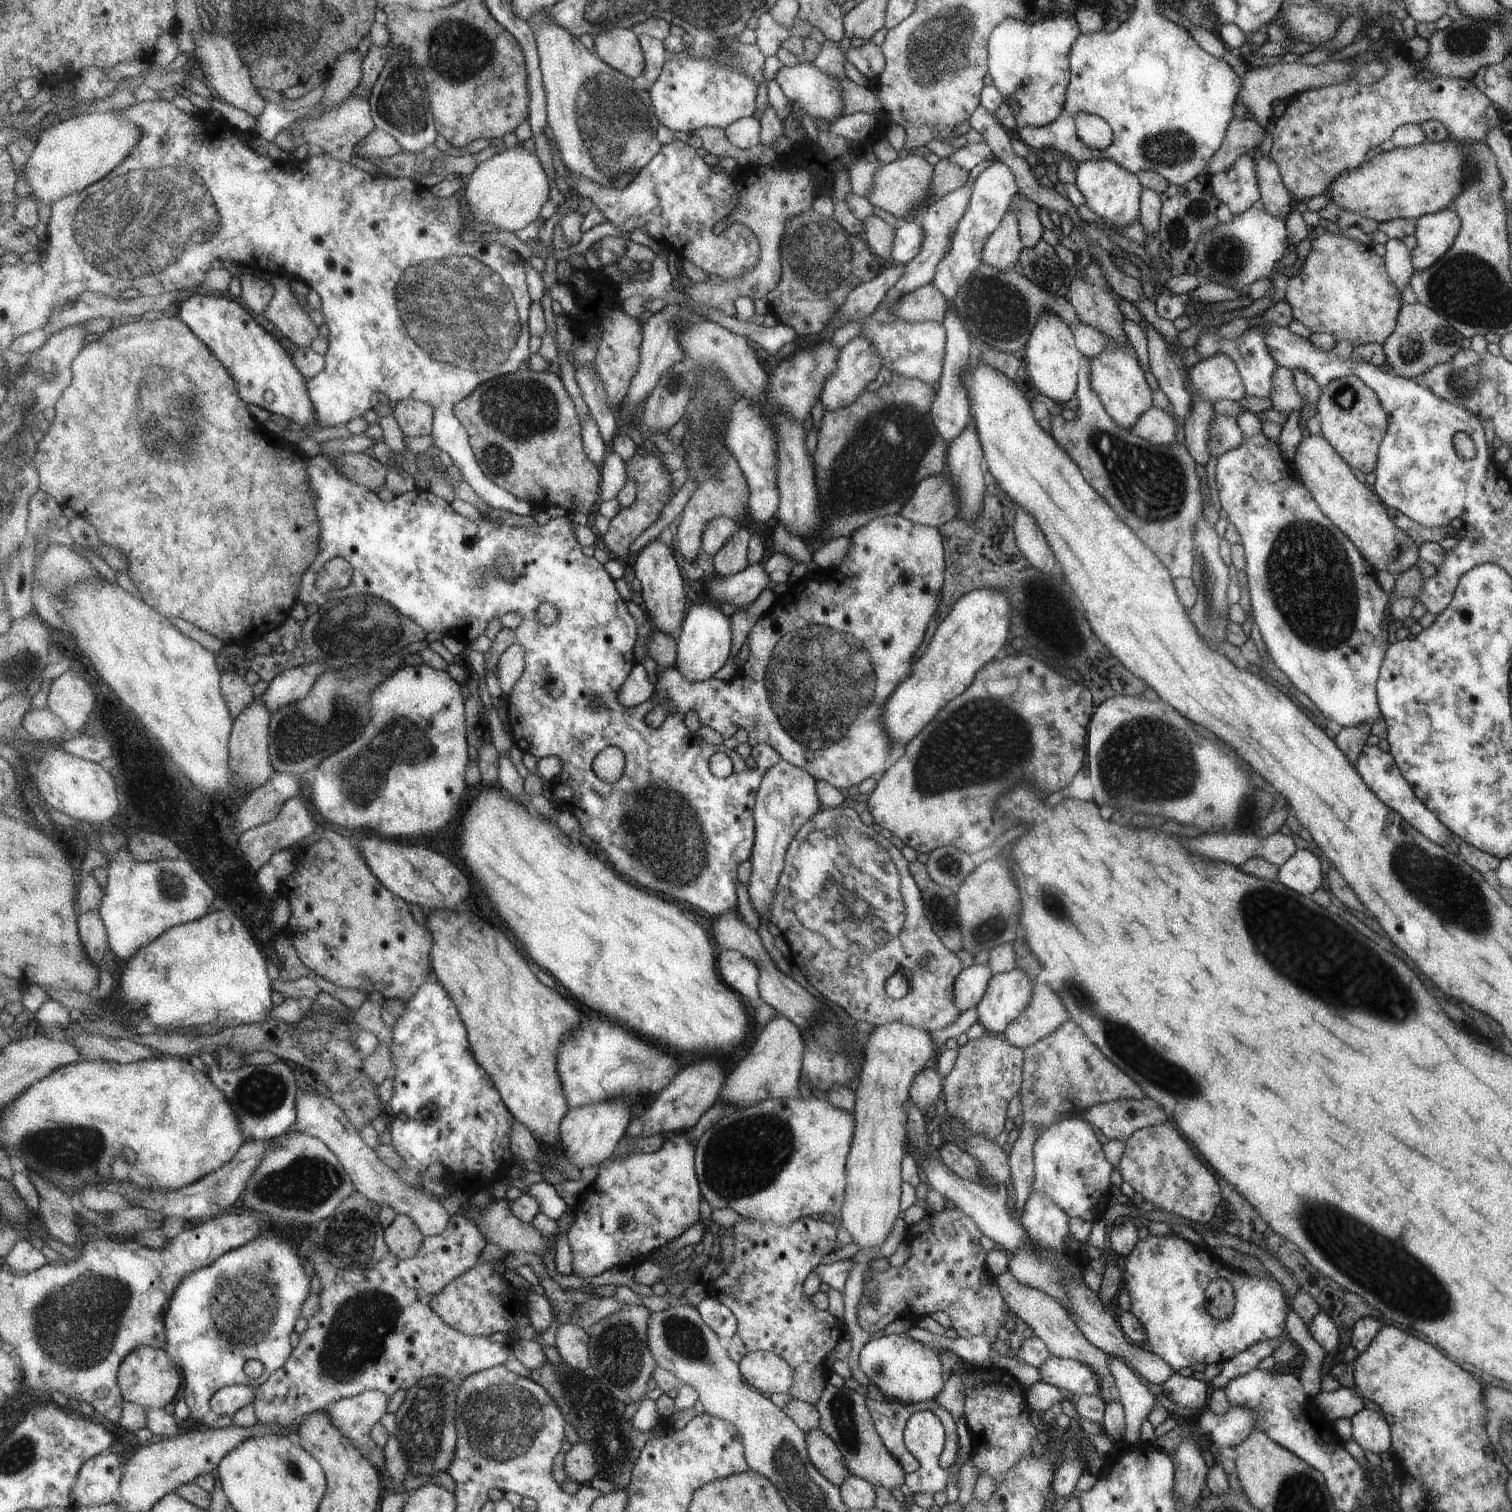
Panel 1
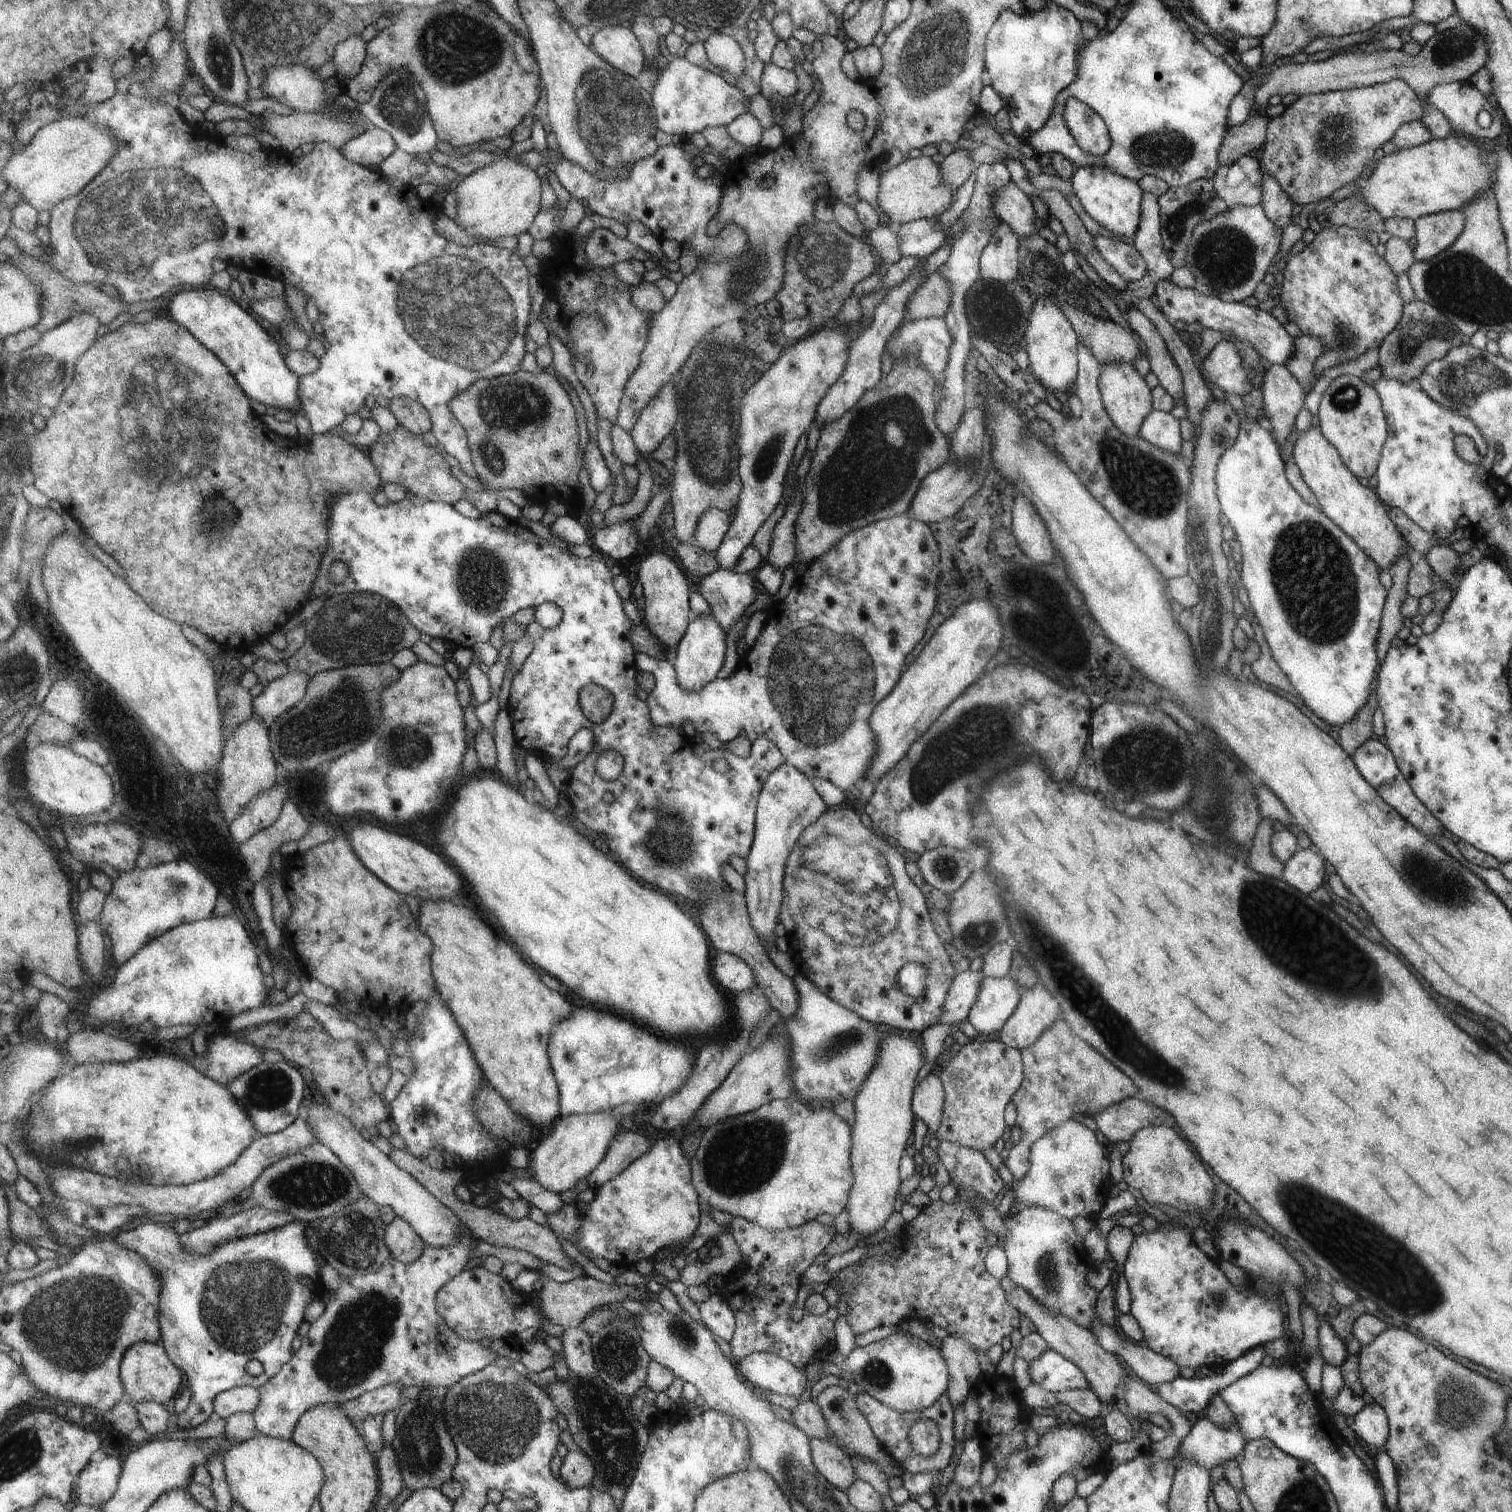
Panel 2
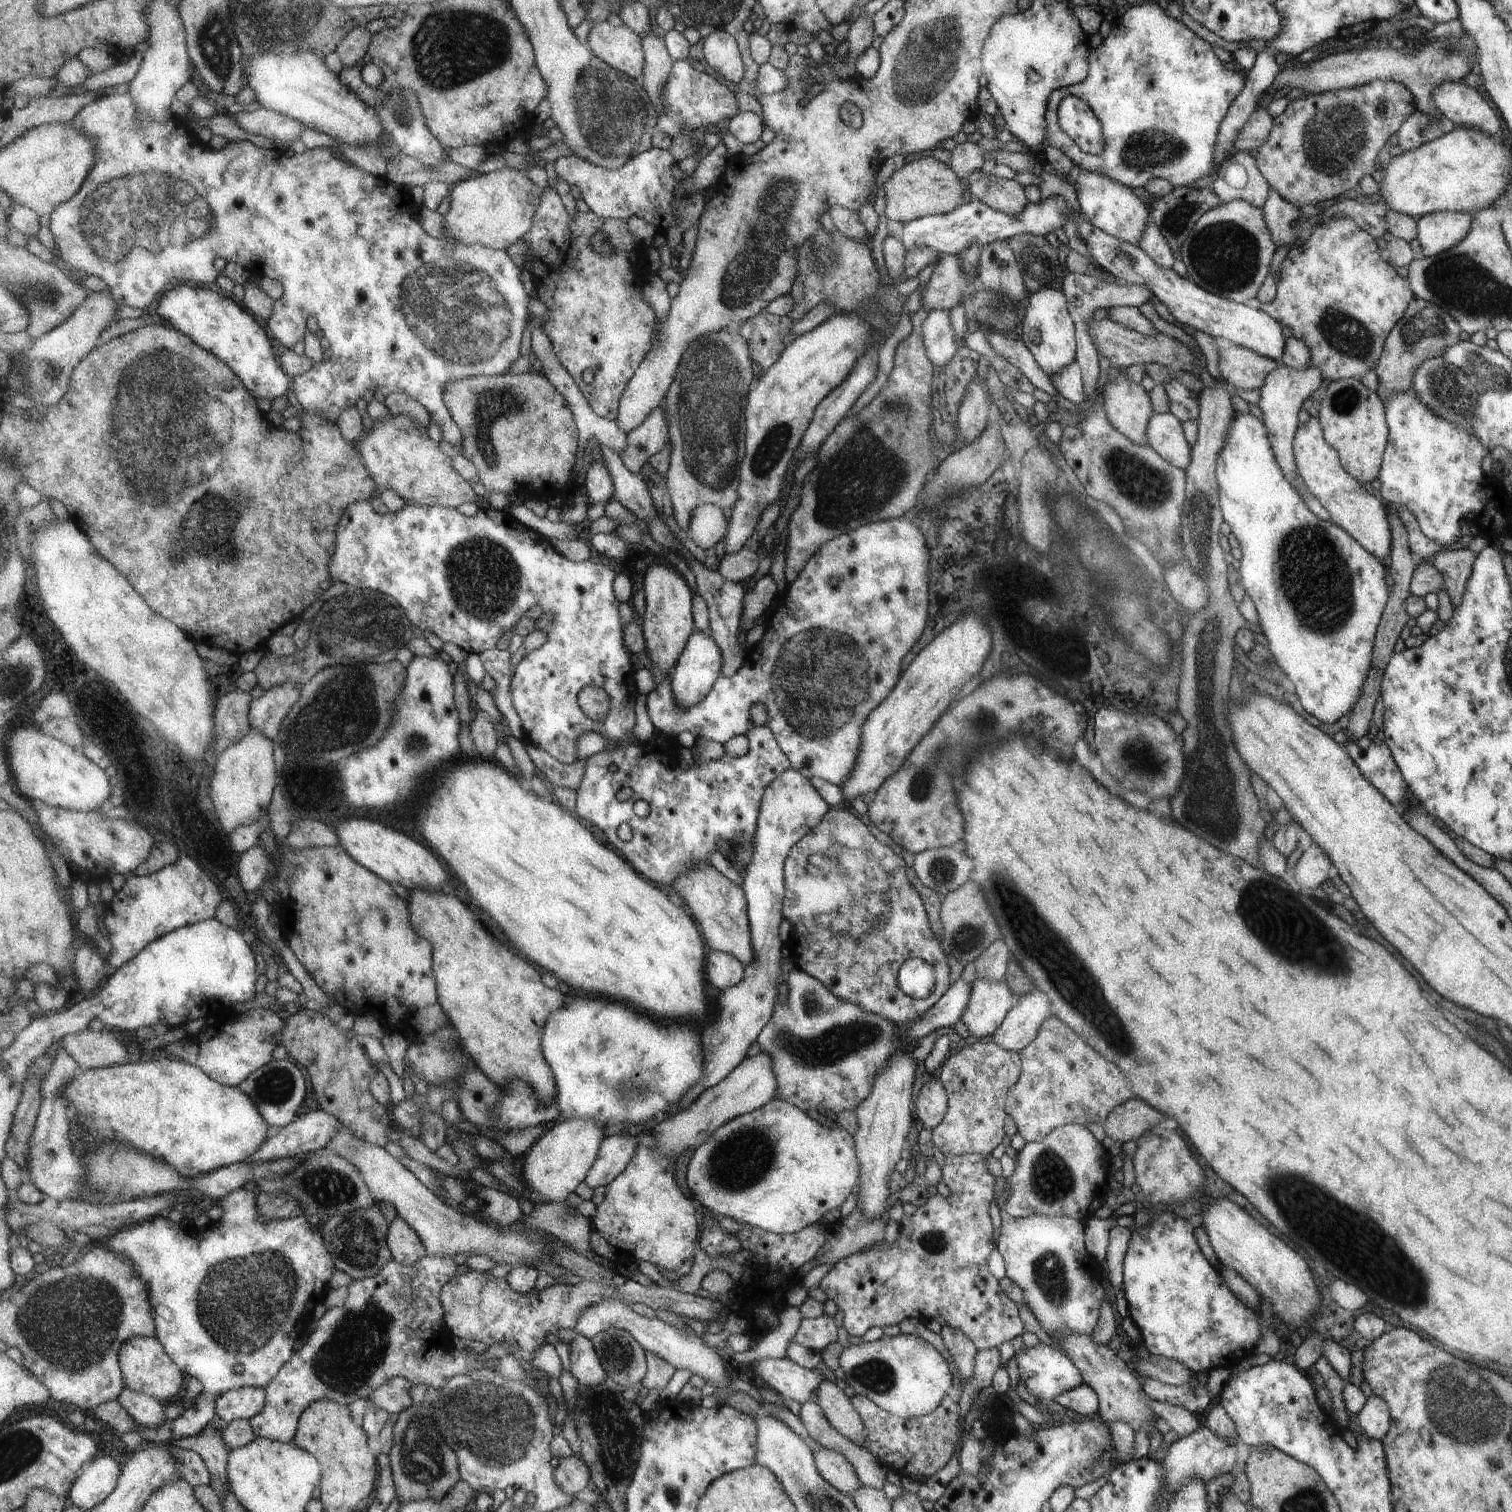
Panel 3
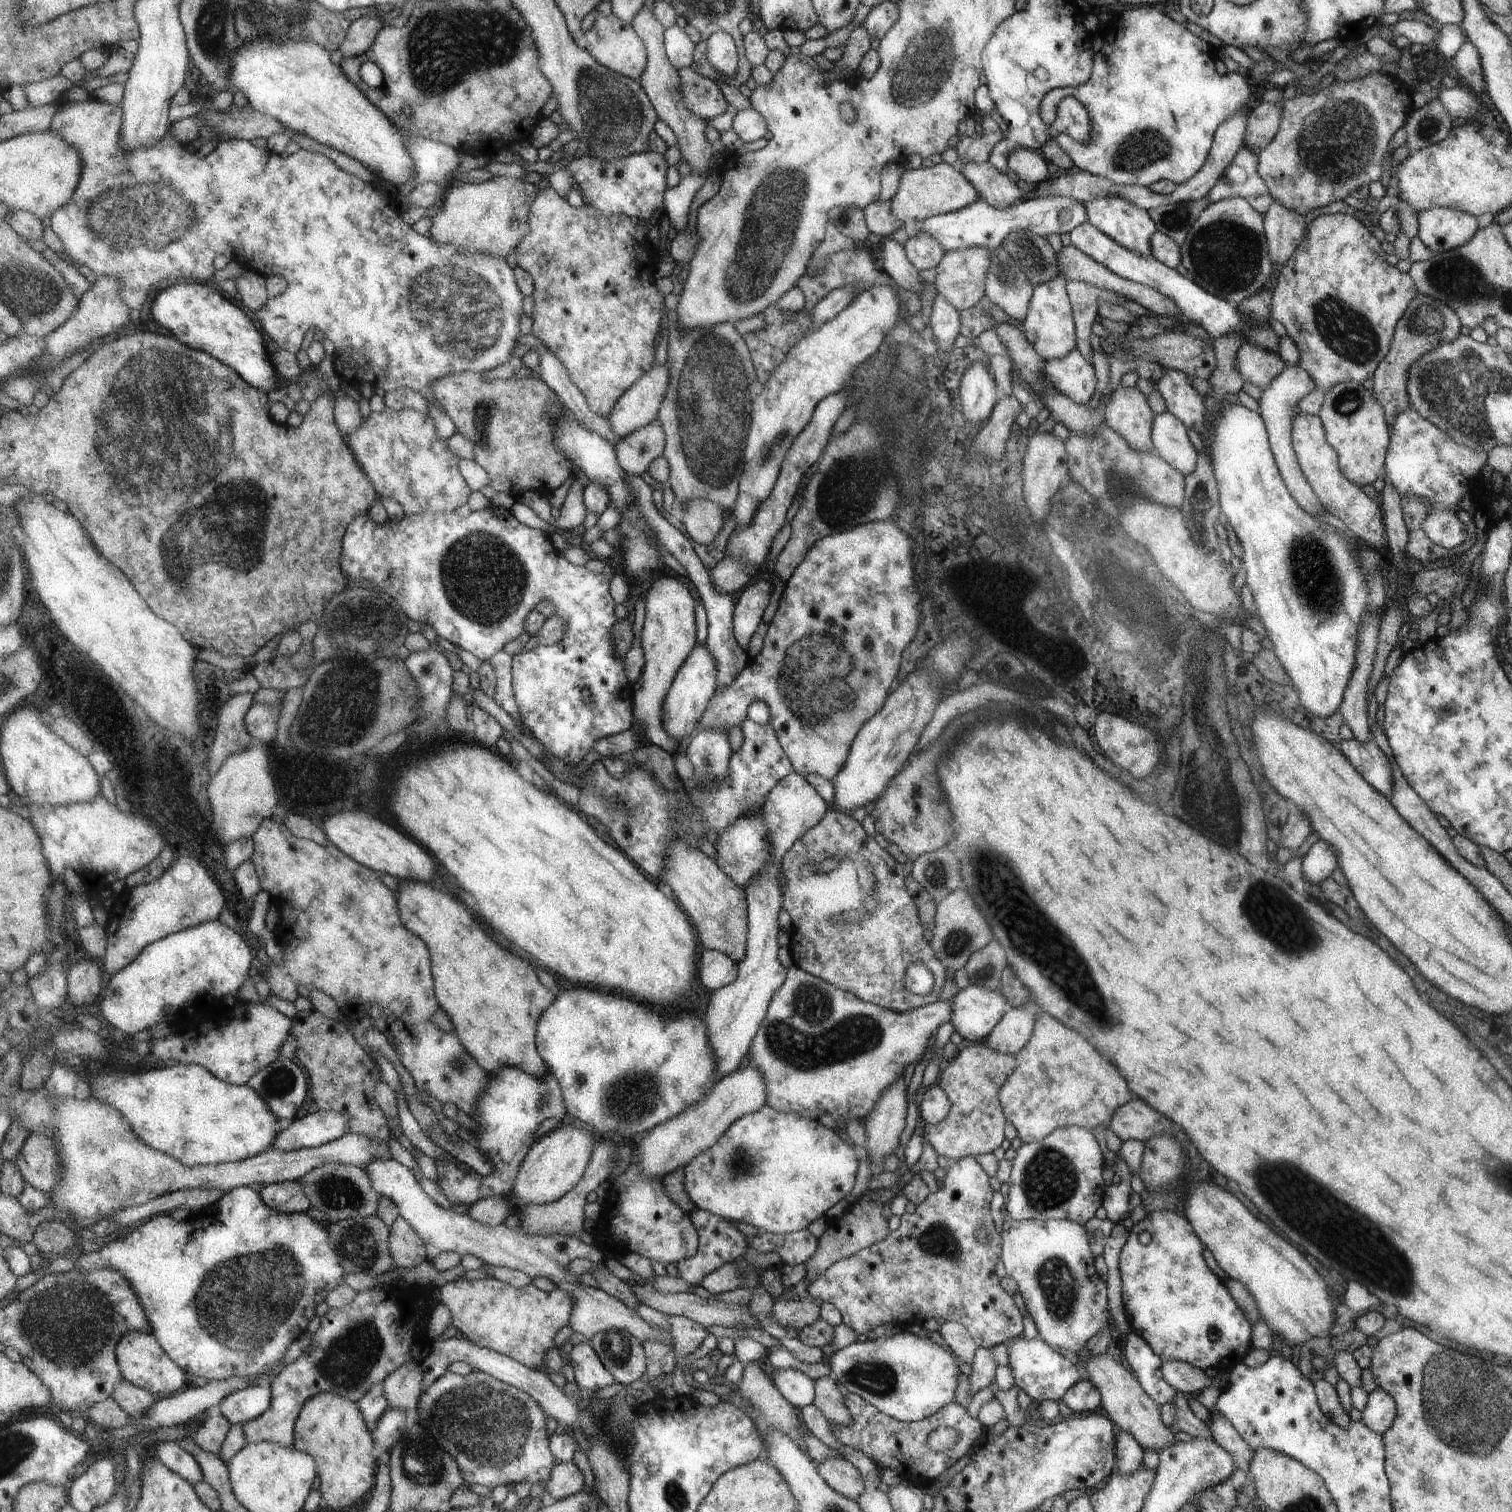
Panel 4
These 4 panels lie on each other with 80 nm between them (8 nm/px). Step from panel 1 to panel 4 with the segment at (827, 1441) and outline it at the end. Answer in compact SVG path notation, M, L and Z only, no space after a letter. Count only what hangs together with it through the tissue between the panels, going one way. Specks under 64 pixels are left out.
M827 1459L820 1461L817 1469L827 1484L845 1498L855 1501L867 1488L859 1470L849 1461Z

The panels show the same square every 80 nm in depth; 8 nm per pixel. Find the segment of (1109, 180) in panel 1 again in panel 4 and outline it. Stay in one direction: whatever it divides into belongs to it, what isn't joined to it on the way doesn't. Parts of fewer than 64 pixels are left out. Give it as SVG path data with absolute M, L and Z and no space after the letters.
M1111 195L1097 197L1096 199L1086 201L1087 221L1094 227L1098 227L1103 234L1114 239L1123 248L1131 252L1136 252L1139 256L1153 257L1151 250L1151 236L1157 230L1149 211L1133 206L1128 200L1117 198Z

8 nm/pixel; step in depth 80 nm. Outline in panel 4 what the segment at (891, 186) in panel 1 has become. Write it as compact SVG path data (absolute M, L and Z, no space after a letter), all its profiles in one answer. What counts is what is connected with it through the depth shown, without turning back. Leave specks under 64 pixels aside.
M937 159L906 166L906 170L899 178L899 187L892 196L889 204L892 215L900 223L922 221L929 217L937 217L945 213L968 207L980 200L977 188L963 176L956 165L948 165Z

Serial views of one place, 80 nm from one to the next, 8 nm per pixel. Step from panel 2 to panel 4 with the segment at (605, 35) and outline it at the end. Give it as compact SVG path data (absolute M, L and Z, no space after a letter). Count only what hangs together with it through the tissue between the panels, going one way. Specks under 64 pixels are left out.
M614 10L609 14L599 15L594 25L585 32L583 44L601 64L626 77L640 78L646 71L648 65L646 42L643 42L631 22L619 18Z

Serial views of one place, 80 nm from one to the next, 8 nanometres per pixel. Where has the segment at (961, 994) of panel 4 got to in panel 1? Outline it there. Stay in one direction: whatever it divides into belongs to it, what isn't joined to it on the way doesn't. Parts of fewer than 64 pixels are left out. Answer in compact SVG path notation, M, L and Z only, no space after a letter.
M1021 968L1009 972L994 974L987 986L982 1000L974 1008L977 1011L977 1023L986 1032L1001 1035L1030 1005L1034 997L1034 984Z

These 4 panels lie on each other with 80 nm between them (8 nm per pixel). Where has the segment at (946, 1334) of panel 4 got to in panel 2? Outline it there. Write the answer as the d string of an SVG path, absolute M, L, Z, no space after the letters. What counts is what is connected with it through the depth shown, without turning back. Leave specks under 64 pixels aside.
M947 1335L942 1339L938 1353L942 1356L943 1362L946 1362L946 1367L949 1368L949 1382L944 1396L947 1397L951 1406L963 1405L967 1394L973 1389L973 1382L977 1381L978 1375L981 1373L977 1363L977 1354L971 1348L967 1342L959 1340L955 1336Z

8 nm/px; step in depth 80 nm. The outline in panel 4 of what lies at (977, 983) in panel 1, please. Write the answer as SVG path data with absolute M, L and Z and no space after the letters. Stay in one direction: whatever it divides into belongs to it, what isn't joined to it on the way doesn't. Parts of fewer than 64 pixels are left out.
M789 965L786 977L770 998L766 1013L751 1037L746 1052L748 1064L761 1071L766 1082L766 1104L773 1110L795 1113L810 1121L826 1112L833 1119L858 1120L874 1110L880 1095L899 1079L907 1064L917 1064L930 1041L930 1034L939 1024L949 1021L950 1014L950 1000L898 1013L863 1002L849 991L842 991L801 967Z

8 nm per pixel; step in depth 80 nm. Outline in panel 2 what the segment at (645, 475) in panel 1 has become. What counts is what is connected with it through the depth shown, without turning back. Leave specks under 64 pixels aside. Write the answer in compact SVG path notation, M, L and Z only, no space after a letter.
M635 518L623 520L615 526L604 526L602 529L595 531L595 543L599 552L616 562L623 561L625 558L631 558L637 544L641 538L637 536L633 527Z

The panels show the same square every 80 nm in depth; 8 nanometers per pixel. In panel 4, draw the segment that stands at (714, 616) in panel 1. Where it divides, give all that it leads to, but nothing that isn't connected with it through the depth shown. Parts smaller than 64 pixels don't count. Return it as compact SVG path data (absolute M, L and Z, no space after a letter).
M706 642L703 646L699 644L694 652L686 660L686 664L679 669L674 685L670 688L662 714L662 725L674 739L683 740L685 736L694 736L696 729L702 720L702 714L706 712L711 699L716 694L717 678L715 657L709 650Z

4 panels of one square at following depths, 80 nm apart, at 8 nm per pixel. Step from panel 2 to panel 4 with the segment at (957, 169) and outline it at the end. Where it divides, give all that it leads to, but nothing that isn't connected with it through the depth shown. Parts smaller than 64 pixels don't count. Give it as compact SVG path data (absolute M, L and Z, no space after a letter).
M989 114L982 116L981 124L981 135L961 137L960 141L954 142L957 162L961 162L961 164L965 161L968 163L985 162L988 160L992 149L995 149L998 142L1003 140L1004 136L1001 135L1001 130Z

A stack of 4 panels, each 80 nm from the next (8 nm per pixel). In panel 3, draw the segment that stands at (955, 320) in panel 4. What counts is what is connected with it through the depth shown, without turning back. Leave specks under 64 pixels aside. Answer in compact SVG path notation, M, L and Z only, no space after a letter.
M931 309L922 323L924 351L933 364L945 364L956 351L950 314L945 309Z

